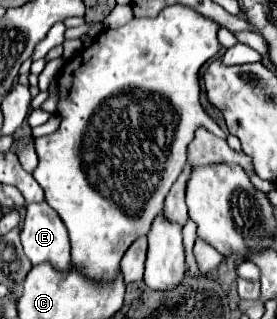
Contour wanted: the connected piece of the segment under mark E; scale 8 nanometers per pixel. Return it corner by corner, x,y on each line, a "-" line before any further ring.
44,201
44,203
30,203
26,207
26,217
24,217
24,229
20,233
24,253
32,261
32,265
38,263
50,263
56,271
68,271
70,269
70,241
68,241
68,231
58,213

